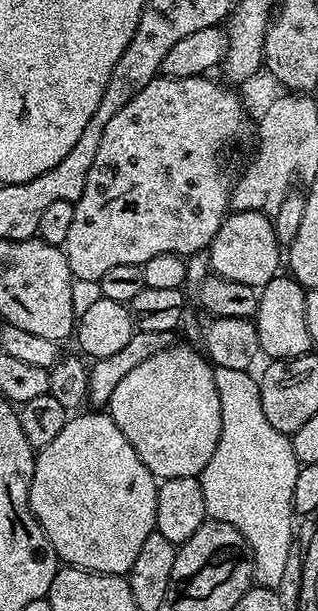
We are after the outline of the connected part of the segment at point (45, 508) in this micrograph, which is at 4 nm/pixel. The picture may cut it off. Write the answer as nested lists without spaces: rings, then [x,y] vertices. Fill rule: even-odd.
[[[90,412],[94,413],[82,413],[79,417],[71,416],[56,439],[53,439],[52,443],[48,443],[44,448],[37,450],[34,459],[34,474],[32,475],[32,483],[30,484],[30,506],[40,523],[40,527],[48,535],[48,539],[56,551],[59,562],[65,563],[67,566],[75,569],[87,569],[93,573],[126,575],[129,574],[130,569],[133,567],[136,557],[139,555],[140,549],[144,544],[144,539],[147,539],[150,533],[155,532],[159,482],[156,480],[154,474],[148,471],[148,467],[144,467],[140,455],[136,455],[132,443],[128,443],[128,439],[124,439],[124,431],[120,431],[120,427],[116,427],[116,423],[110,417],[109,412]]]

